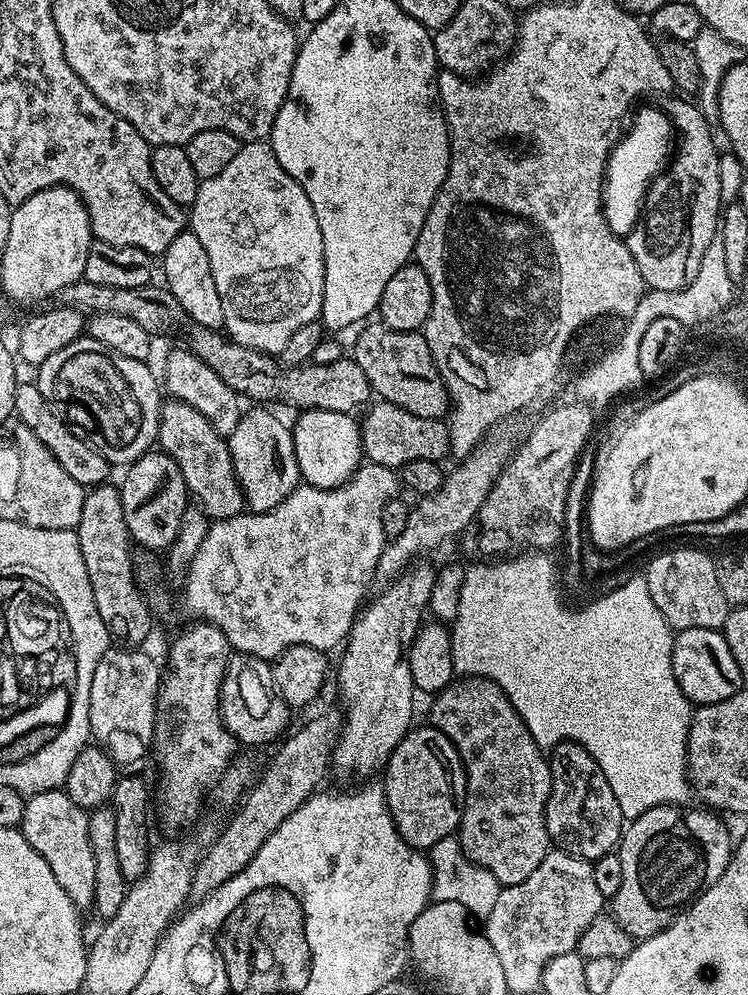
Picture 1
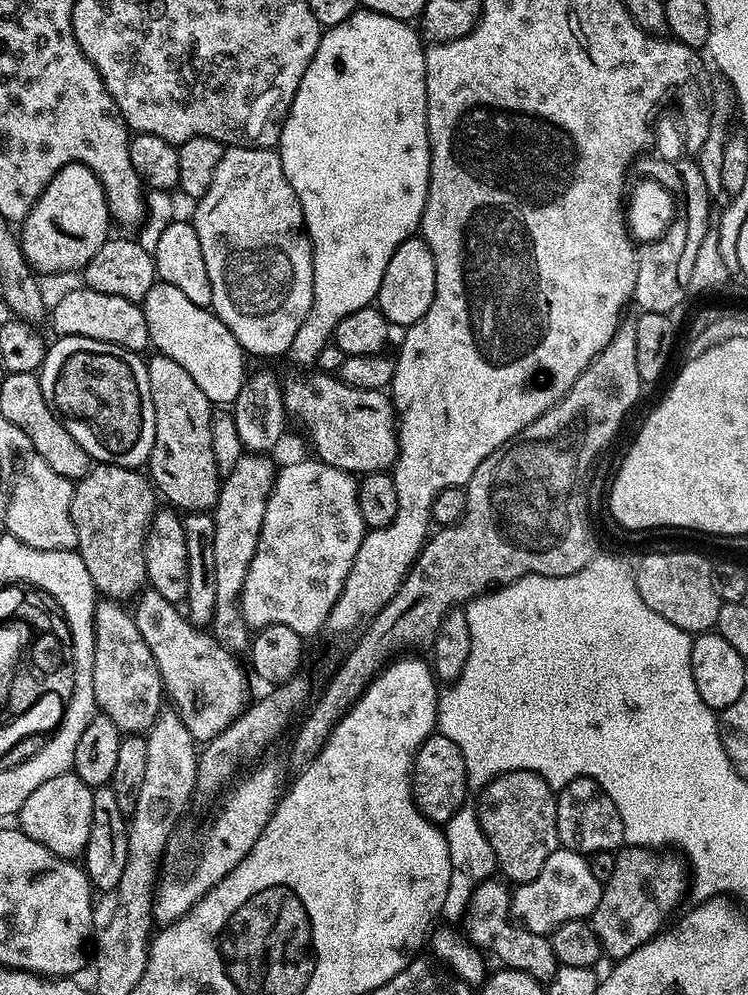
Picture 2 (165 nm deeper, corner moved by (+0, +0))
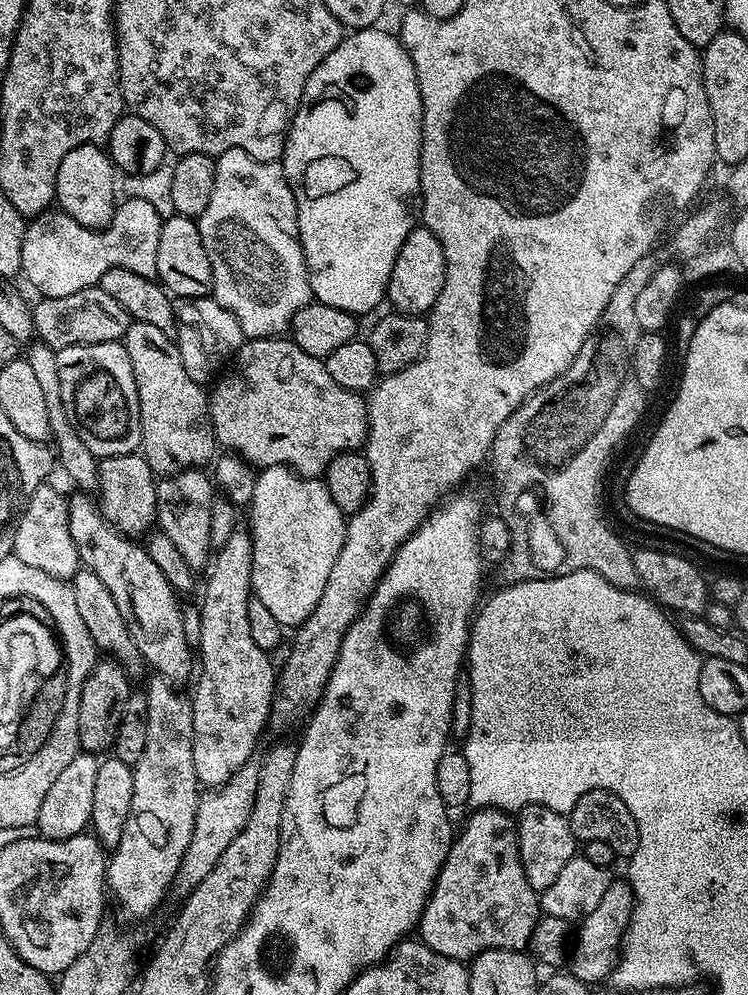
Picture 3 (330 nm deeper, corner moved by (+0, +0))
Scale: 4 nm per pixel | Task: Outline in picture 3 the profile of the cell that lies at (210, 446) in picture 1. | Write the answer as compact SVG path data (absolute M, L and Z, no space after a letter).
M133 320L122 341L134 370L140 411L140 448L157 477L174 476L188 468L200 468L217 455L218 445L212 416L208 413L209 393L190 378L183 366L177 341L162 334L150 322Z

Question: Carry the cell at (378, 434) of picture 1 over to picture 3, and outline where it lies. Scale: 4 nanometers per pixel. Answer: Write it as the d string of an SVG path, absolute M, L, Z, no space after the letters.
M261 336L245 339L227 372L228 376L221 375L215 381L216 389L211 389L208 397L208 413L212 416L216 443L229 453L243 456L253 468L263 470L270 466L282 466L314 480L323 477L329 462L338 454L365 447L368 438L365 397L338 386L338 382L326 374L323 359L306 354L306 350L302 350L291 338Z

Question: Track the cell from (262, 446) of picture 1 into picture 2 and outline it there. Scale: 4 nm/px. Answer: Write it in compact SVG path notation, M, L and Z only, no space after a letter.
M248 452L240 456L238 462L234 462L234 470L230 470L223 477L218 502L210 513L214 522L214 578L218 593L214 601L210 632L223 648L229 648L237 654L243 653L250 644L250 629L240 609L240 595L246 580L246 570L250 568L250 562L258 550L258 538L262 530L262 518L266 518L268 499L278 479L278 464L275 464L272 459L271 455L259 452Z

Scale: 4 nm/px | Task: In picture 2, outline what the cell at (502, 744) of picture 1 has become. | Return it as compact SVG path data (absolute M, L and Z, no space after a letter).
M504 772L479 793L478 815L484 838L505 881L519 886L538 878L546 858L560 847L556 821L557 793L537 772Z

